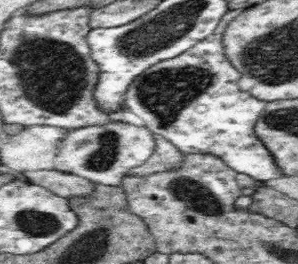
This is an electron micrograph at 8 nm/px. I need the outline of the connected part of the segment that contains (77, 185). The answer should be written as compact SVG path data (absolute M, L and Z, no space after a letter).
M42 170L26 174L27 182L43 186L54 194L68 198L89 191L90 180L80 176L58 172L58 170Z

